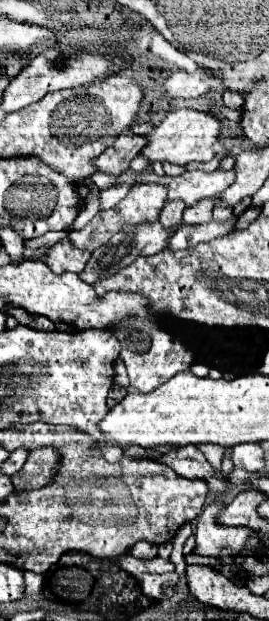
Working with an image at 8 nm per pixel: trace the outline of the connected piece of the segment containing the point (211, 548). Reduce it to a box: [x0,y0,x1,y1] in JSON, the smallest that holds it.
[194,502,250,558]

